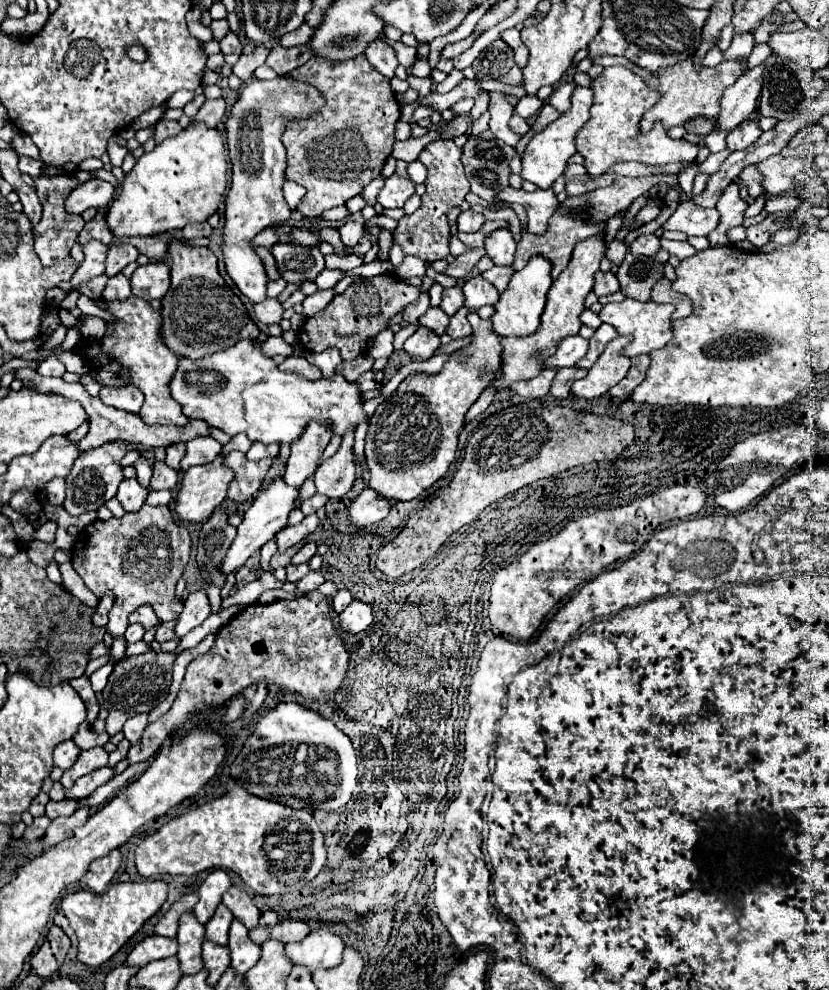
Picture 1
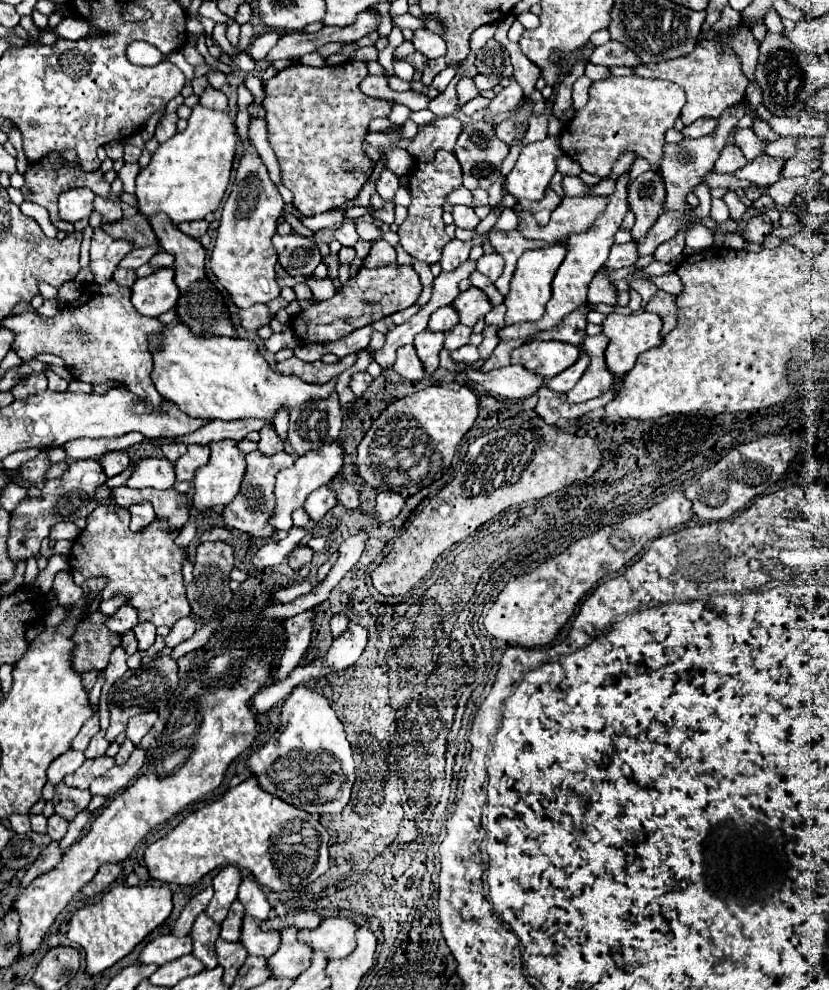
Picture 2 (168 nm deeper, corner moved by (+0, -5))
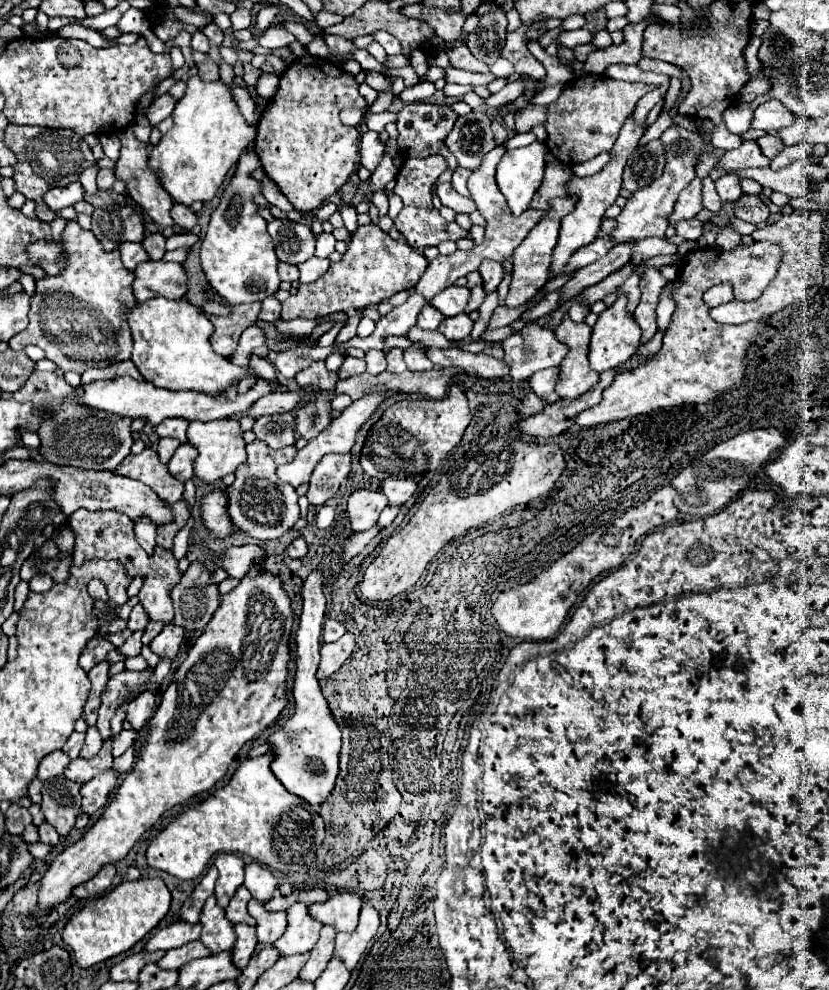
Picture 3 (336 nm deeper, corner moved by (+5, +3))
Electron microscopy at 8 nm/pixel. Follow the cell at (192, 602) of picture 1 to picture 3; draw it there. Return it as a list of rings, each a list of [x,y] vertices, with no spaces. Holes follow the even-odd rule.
[[[167,624],[163,632],[159,632],[159,636],[155,640],[151,640],[149,648],[159,656],[159,658],[169,658],[175,660],[179,646],[185,638],[185,630],[175,626],[175,624]]]

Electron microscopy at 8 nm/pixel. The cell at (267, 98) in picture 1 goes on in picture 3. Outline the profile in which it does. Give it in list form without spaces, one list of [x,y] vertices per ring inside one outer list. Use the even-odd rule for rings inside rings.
[[[243,154],[237,162],[235,176],[227,184],[217,210],[211,214],[211,222],[207,234],[201,242],[201,266],[203,272],[215,288],[215,292],[229,302],[247,304],[247,302],[263,302],[267,296],[273,296],[279,290],[279,274],[277,274],[277,256],[273,250],[271,236],[267,232],[267,222],[259,218],[255,210],[253,194],[261,192],[261,182],[251,178],[251,170],[261,168],[261,162],[255,154]]]

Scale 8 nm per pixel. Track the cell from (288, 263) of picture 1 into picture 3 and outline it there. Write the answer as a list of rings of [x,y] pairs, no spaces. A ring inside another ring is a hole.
[[[273,218],[267,222],[267,230],[275,242],[275,252],[281,262],[301,264],[315,252],[315,238],[307,224]]]

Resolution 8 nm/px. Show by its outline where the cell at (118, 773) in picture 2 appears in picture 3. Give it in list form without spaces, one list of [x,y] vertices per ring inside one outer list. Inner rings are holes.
[[[109,770],[107,774],[99,774],[99,778],[93,778],[93,782],[83,784],[83,788],[81,788],[83,802],[81,802],[79,814],[85,814],[85,816],[97,814],[107,804],[109,796],[117,784],[119,784],[119,774],[113,770]]]

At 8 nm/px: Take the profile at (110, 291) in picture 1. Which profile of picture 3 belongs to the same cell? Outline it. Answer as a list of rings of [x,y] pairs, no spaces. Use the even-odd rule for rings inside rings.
[[[123,242],[123,246],[119,246],[121,250],[121,258],[123,258],[123,264],[129,268],[129,270],[135,270],[135,266],[139,262],[145,262],[149,260],[147,252],[143,250],[141,244],[133,244],[133,242]]]

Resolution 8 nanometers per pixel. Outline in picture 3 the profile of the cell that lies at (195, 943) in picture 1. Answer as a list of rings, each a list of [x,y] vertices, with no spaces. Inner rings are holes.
[[[215,896],[207,898],[203,914],[201,914],[201,942],[207,944],[207,948],[213,954],[219,954],[223,950],[231,950],[237,936],[233,930],[233,924],[225,918],[225,910],[217,904]]]

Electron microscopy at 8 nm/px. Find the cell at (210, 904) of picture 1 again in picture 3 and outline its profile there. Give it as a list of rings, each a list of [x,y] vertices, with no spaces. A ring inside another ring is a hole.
[[[219,854],[215,858],[215,866],[219,870],[219,880],[215,886],[215,896],[219,906],[225,908],[233,898],[235,890],[243,884],[245,878],[245,862],[235,854]]]

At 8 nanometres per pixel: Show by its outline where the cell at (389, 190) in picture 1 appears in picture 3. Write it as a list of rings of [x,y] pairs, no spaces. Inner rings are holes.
[[[365,130],[361,134],[361,144],[359,144],[359,158],[361,164],[367,170],[375,170],[383,158],[383,150],[385,150],[385,142],[379,140],[379,134],[373,130]]]

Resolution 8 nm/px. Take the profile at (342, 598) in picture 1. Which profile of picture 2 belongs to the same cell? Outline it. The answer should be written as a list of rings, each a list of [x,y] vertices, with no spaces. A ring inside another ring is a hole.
[[[334,614],[332,620],[330,620],[330,628],[332,628],[334,638],[340,636],[348,628],[348,616],[346,614]]]

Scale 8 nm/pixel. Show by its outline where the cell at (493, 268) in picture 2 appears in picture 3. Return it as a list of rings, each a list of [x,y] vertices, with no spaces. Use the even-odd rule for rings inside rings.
[[[481,262],[479,274],[483,278],[483,288],[487,294],[495,292],[503,280],[503,266],[499,262]]]

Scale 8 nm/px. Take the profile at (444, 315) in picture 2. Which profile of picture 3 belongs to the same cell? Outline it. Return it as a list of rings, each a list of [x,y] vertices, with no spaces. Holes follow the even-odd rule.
[[[427,304],[427,306],[419,312],[419,316],[417,316],[417,326],[423,328],[423,330],[437,330],[437,326],[441,324],[443,318],[445,318],[445,316],[441,316],[439,310],[435,310],[433,306]]]

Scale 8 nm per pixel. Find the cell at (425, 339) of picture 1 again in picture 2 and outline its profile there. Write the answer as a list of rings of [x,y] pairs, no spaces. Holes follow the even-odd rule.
[[[406,344],[398,350],[398,358],[396,358],[396,364],[394,364],[394,370],[408,378],[408,380],[422,380],[426,376],[426,370],[424,370],[424,364],[420,362],[418,354],[416,354],[416,348],[412,344]]]

